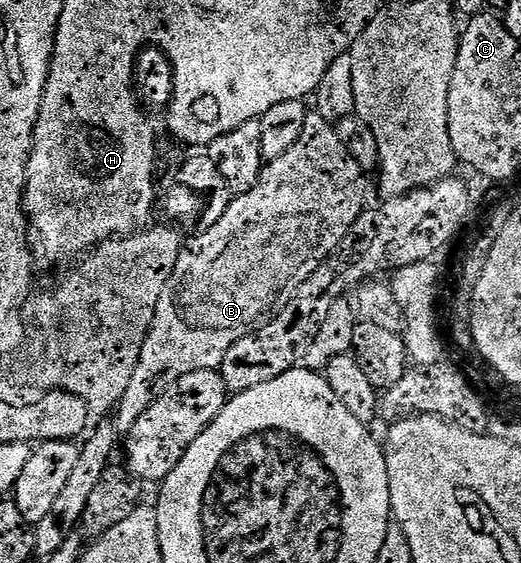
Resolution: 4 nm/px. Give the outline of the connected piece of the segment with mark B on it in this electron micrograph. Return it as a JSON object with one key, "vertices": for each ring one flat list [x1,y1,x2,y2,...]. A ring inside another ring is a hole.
{"vertices":[[314,110,309,111,306,126,302,126,302,134,298,134,298,142,294,142,282,158,267,161,258,182,254,182,249,192,233,195,230,206,226,206,226,214,222,214,210,230,197,231,196,236,189,240,187,237,181,243,178,262,158,298,130,386,126,386,126,394,122,394,114,409,117,432,131,432,138,418,142,418,142,414,146,414,178,378,186,378,186,374,194,374,194,370,219,369,226,358,226,350,230,350,238,338,262,330,262,326,274,322,274,318,290,306,290,298,298,294,298,286,302,286,302,282,338,250,338,242,350,234,350,226,354,226,363,214,366,207,364,180,365,172,354,158,350,158,346,146,338,139,335,123]]}

